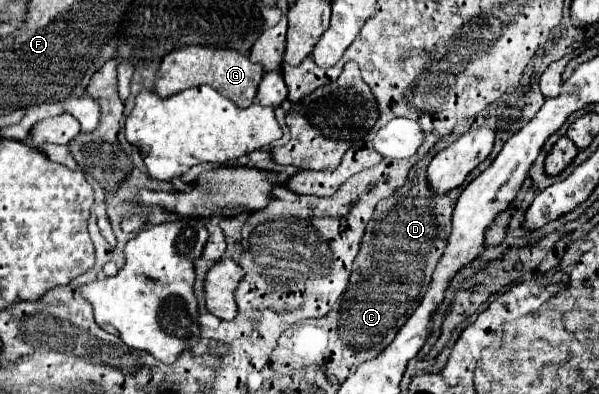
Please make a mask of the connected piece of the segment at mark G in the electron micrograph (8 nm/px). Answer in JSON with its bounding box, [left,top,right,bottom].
[155,45,263,107]

